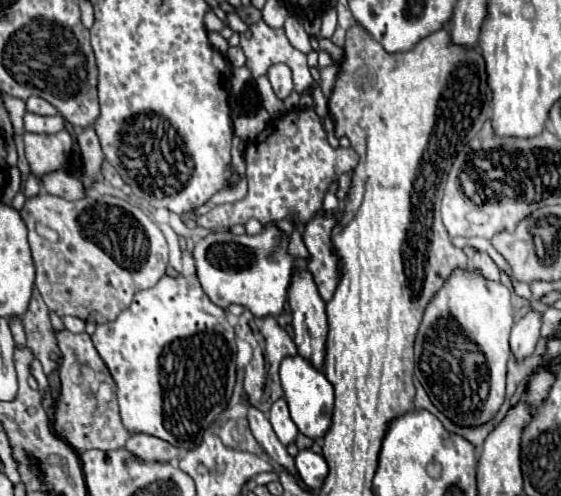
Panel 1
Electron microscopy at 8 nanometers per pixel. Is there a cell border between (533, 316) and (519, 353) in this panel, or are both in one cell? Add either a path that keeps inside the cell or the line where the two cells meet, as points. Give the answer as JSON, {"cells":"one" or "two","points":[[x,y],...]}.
{"cells":"one","points":[[520,352]]}

